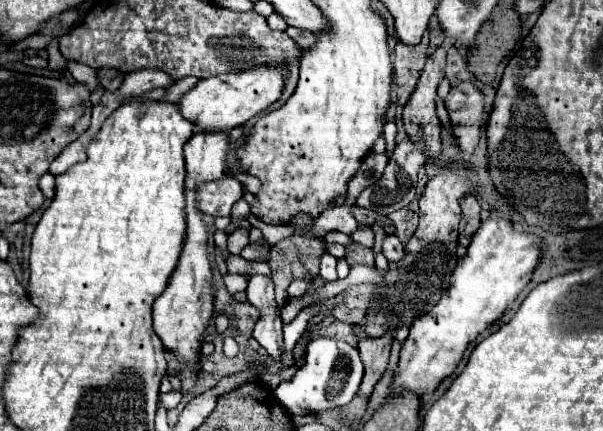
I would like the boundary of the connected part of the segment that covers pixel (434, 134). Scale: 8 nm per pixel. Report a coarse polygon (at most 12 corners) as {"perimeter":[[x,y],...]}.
{"perimeter":[[446,50],[428,56],[402,118],[408,136],[426,136],[430,158],[440,154],[436,88]]}

